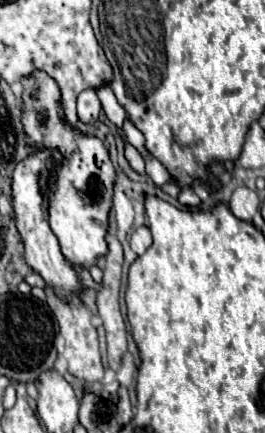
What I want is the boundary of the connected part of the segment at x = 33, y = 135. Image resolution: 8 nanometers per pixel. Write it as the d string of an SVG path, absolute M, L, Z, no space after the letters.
M34 72L34 76L22 80L22 124L28 134L28 144L34 148L58 148L64 156L62 166L52 180L50 188L50 228L60 242L60 250L74 266L92 268L108 252L108 214L112 210L112 194L116 182L116 170L110 162L110 154L102 140L86 136L62 120L58 104L58 84L46 76L46 72Z

